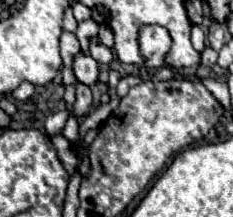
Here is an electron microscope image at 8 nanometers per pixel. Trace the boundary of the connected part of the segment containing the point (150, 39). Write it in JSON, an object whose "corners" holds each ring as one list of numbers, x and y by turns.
{"corners":[[146,25,140,31,140,49,144,53,148,67,164,65,164,53,170,49,170,35,160,25]]}

